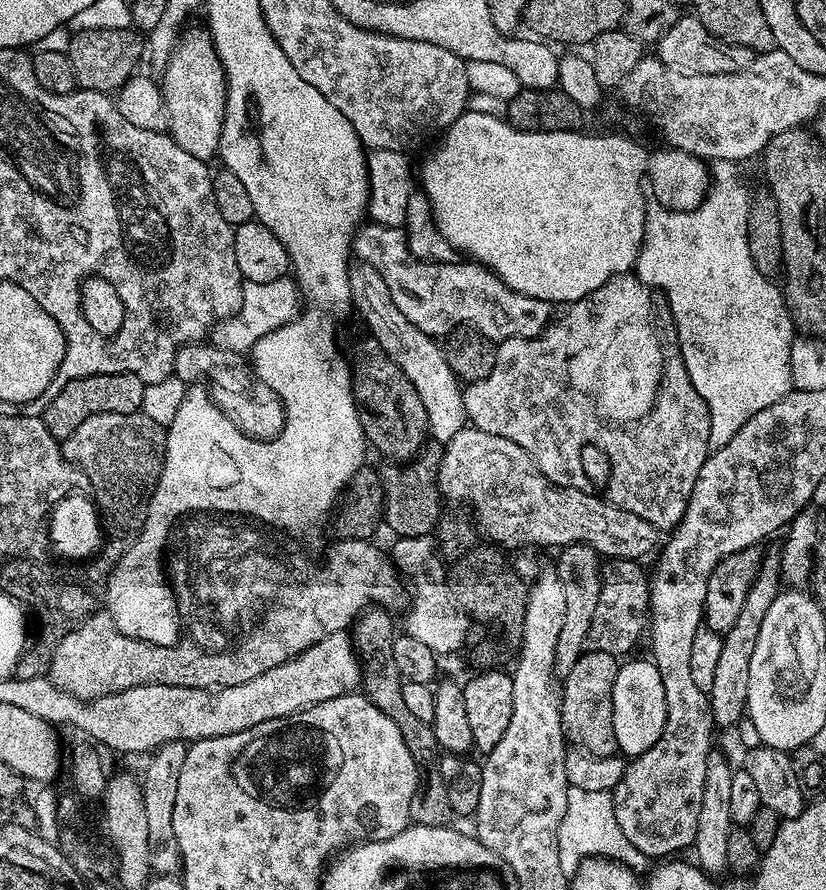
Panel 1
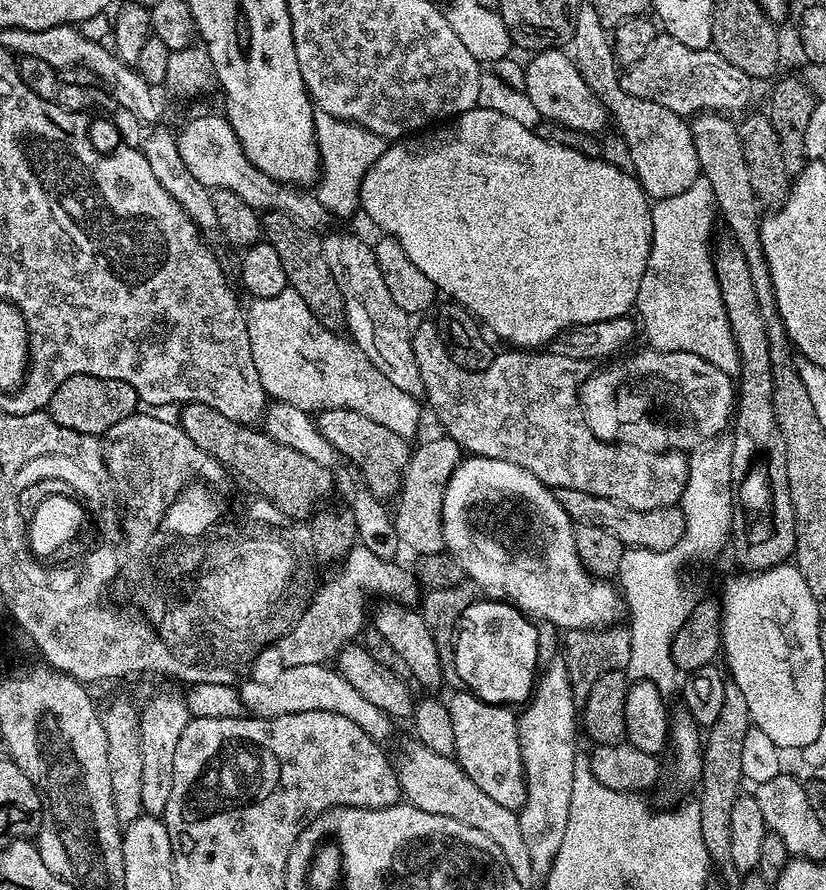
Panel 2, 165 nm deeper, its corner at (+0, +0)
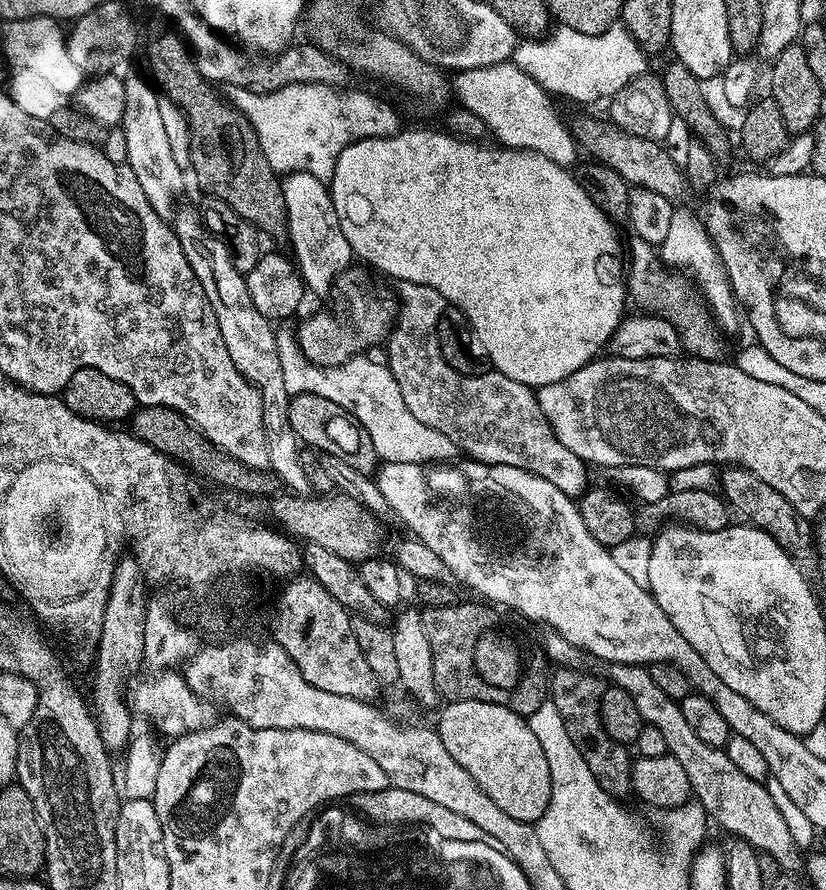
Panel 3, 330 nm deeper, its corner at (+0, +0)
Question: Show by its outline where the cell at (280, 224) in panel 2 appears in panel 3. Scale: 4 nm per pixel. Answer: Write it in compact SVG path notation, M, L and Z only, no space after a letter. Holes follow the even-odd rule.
M164 32L149 42L148 68L159 91L184 112L189 122L190 171L196 175L197 186L204 196L222 198L222 202L245 216L254 226L266 230L273 241L283 241L288 235L284 185L270 162L266 162L266 154L262 154L254 126L221 93L220 97L216 93L219 91L209 81L202 78L196 57L183 36L172 32Z

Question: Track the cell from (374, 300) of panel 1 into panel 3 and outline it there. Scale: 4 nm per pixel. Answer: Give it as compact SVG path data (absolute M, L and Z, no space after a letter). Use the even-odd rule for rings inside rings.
M289 172L283 177L282 183L288 215L287 239L292 242L291 255L300 269L307 291L328 292L336 275L346 271L348 263L354 260L352 247L350 242L346 242L346 234L342 234L342 226L334 210L329 185L309 172Z

